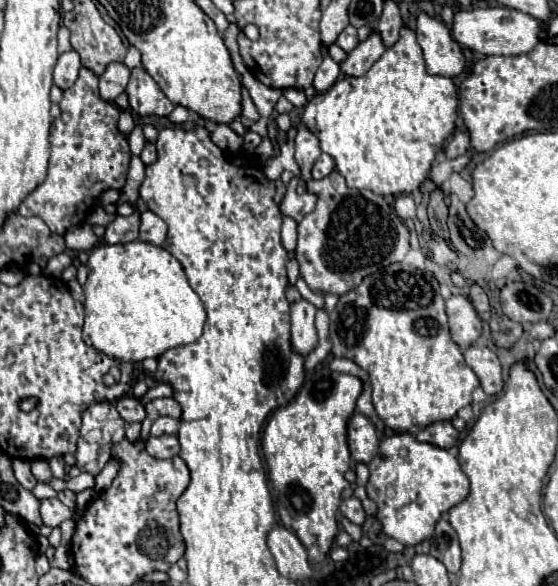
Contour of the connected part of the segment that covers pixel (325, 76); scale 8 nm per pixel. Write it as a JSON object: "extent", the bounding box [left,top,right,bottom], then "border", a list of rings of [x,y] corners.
{"extent":[313,56,341,92],"border":[[[325,56],[323,62],[321,62],[321,66],[319,66],[319,70],[315,72],[315,80],[313,80],[315,90],[317,90],[317,92],[329,90],[329,88],[337,82],[339,74],[341,74],[339,64],[337,64],[331,56]]]}

